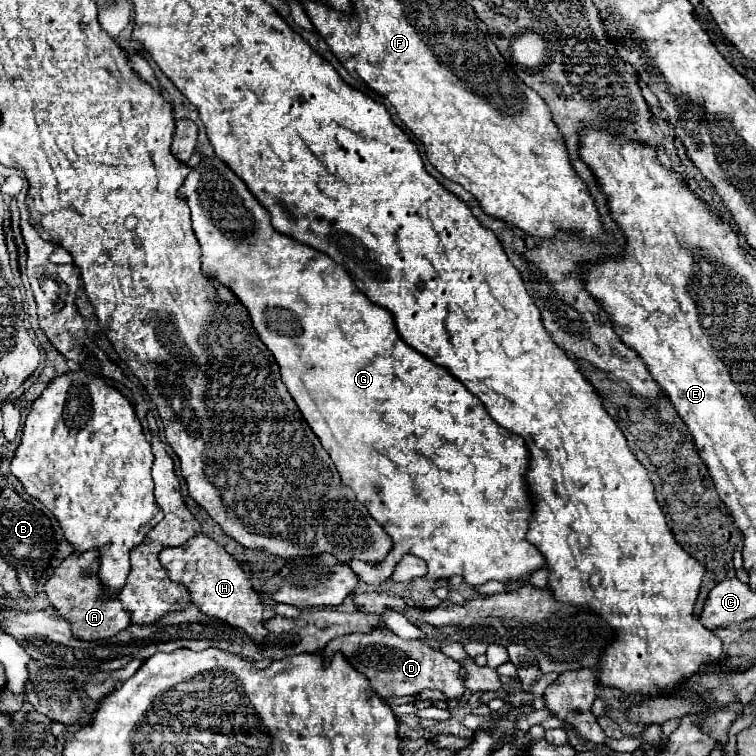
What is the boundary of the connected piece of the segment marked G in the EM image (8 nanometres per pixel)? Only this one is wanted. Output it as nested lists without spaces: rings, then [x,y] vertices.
[[[201,158],[201,164],[197,168],[193,168],[193,172],[187,176],[181,196],[187,198],[189,208],[191,208],[191,222],[193,222],[193,232],[199,240],[201,246],[201,262],[203,262],[203,274],[217,278],[221,284],[229,286],[235,296],[239,296],[239,300],[247,306],[251,320],[255,324],[255,330],[259,332],[261,340],[265,342],[265,346],[273,352],[279,368],[281,368],[281,378],[289,390],[289,394],[293,396],[295,404],[299,406],[303,418],[307,420],[309,428],[315,432],[315,436],[321,440],[323,448],[329,452],[331,460],[337,466],[337,472],[341,476],[341,484],[351,488],[357,496],[357,500],[367,508],[367,512],[383,526],[383,530],[389,534],[389,538],[393,540],[393,548],[387,554],[385,560],[373,564],[367,564],[361,560],[353,559],[350,562],[352,570],[361,576],[363,582],[367,584],[381,584],[385,582],[395,564],[401,560],[403,554],[415,554],[419,558],[423,558],[429,566],[425,578],[427,580],[437,581],[439,578],[451,578],[451,576],[463,576],[463,580],[471,586],[481,586],[487,584],[491,580],[499,580],[509,584],[511,588],[519,588],[523,586],[529,576],[533,572],[537,572],[539,568],[545,566],[545,556],[531,544],[527,542],[525,534],[529,530],[529,522],[533,516],[533,496],[531,490],[527,486],[527,470],[529,470],[529,450],[525,446],[525,440],[505,428],[501,428],[485,410],[485,406],[479,402],[479,398],[475,394],[471,394],[455,376],[451,376],[443,366],[433,364],[431,360],[427,360],[427,356],[423,356],[421,352],[415,352],[415,348],[407,346],[393,322],[391,312],[387,312],[385,308],[369,302],[369,298],[365,294],[361,294],[353,282],[349,272],[335,264],[329,256],[303,246],[299,242],[295,242],[293,238],[279,234],[271,222],[269,222],[269,212],[257,202],[257,198],[247,190],[247,186],[243,184],[241,178],[237,178],[227,164],[223,164],[217,158]]]

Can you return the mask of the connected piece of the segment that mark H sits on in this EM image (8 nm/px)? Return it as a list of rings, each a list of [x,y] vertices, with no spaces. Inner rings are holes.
[[[195,534],[191,540],[185,542],[185,546],[175,548],[163,548],[159,554],[159,560],[163,568],[169,572],[169,578],[173,582],[185,584],[191,592],[191,600],[213,618],[219,618],[227,624],[243,628],[257,644],[263,642],[267,636],[267,630],[263,628],[263,604],[259,594],[253,590],[249,576],[243,572],[239,562],[221,548],[215,540],[211,540],[205,534]]]

